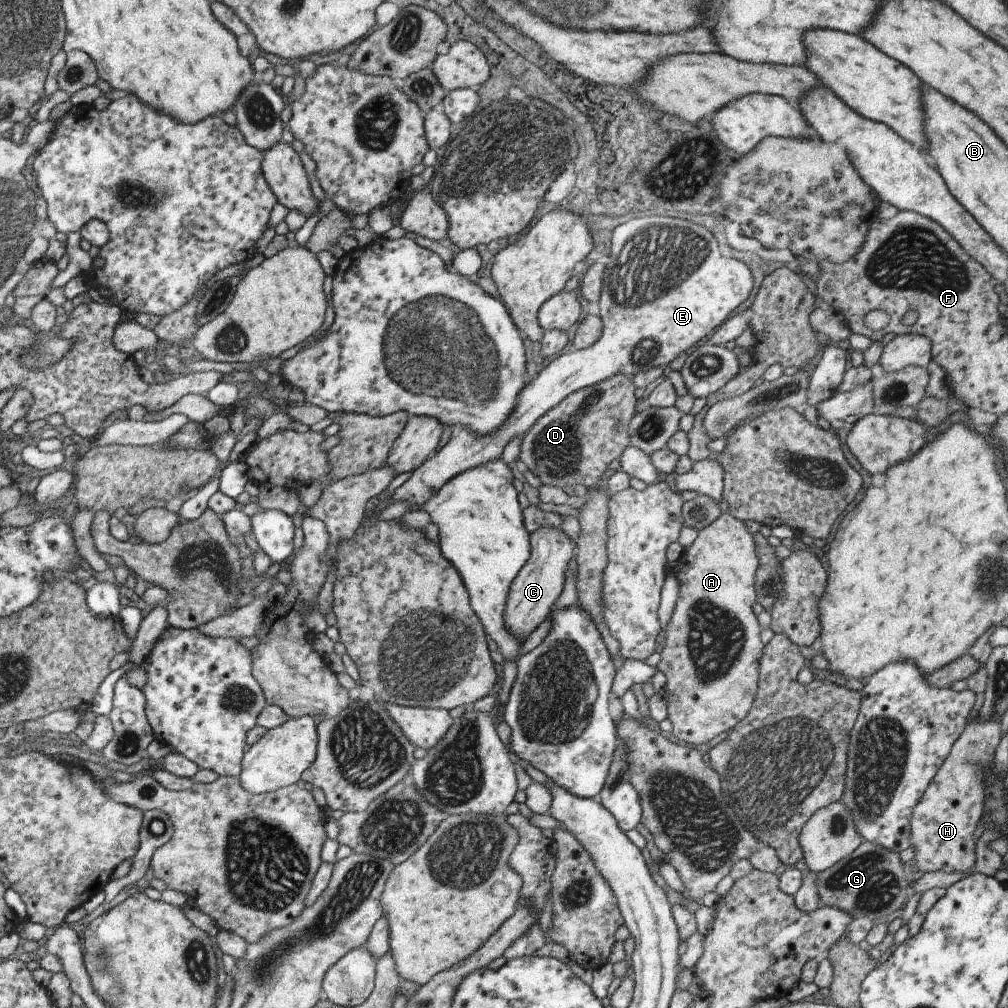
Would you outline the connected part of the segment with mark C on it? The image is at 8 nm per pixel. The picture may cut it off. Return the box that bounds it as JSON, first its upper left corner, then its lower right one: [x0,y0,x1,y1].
[503,528,576,643]

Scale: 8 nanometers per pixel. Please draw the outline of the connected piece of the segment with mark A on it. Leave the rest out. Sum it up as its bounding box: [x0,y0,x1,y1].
[657,513,765,744]

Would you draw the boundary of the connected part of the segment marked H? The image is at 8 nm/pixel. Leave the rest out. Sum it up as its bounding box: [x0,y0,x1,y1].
[910,715,1001,874]

